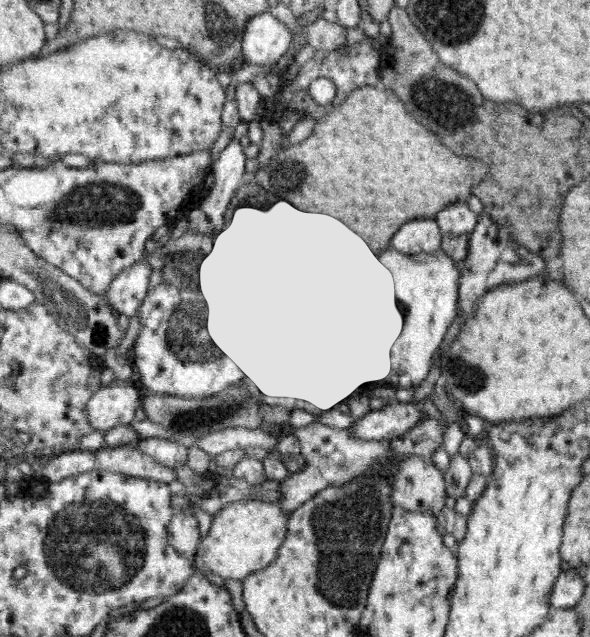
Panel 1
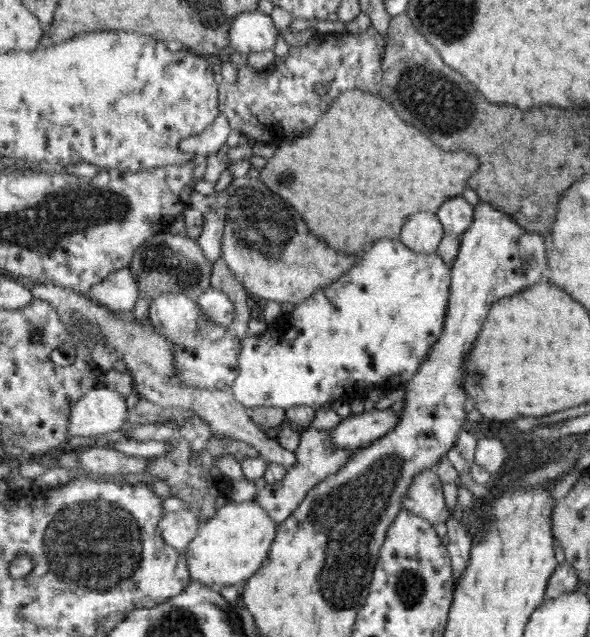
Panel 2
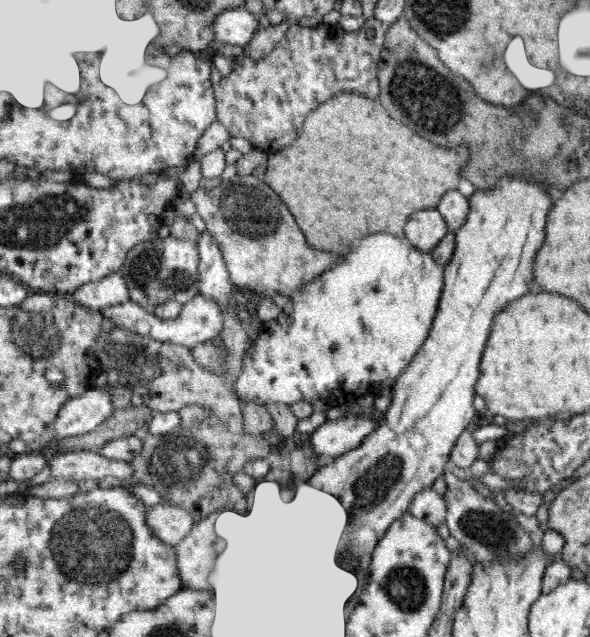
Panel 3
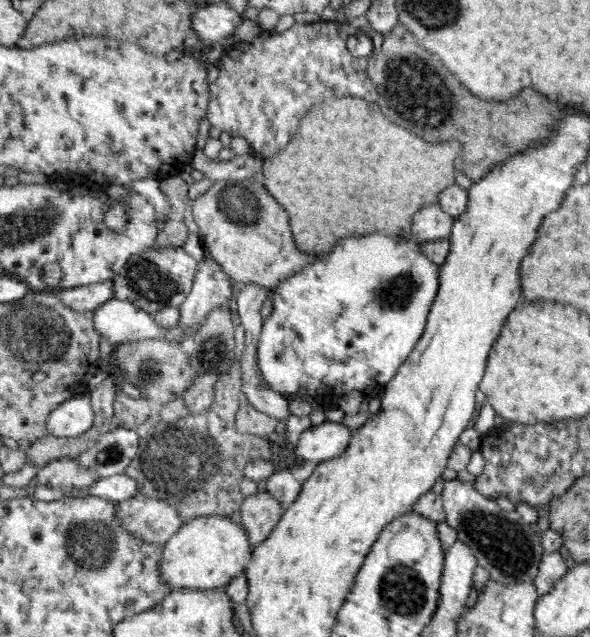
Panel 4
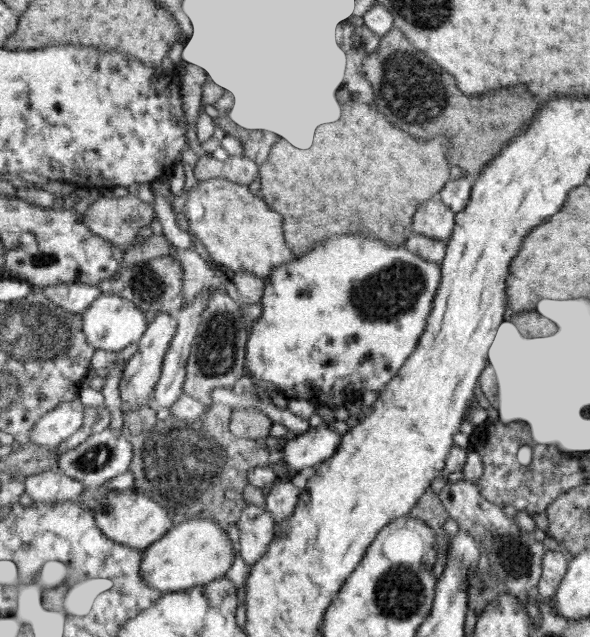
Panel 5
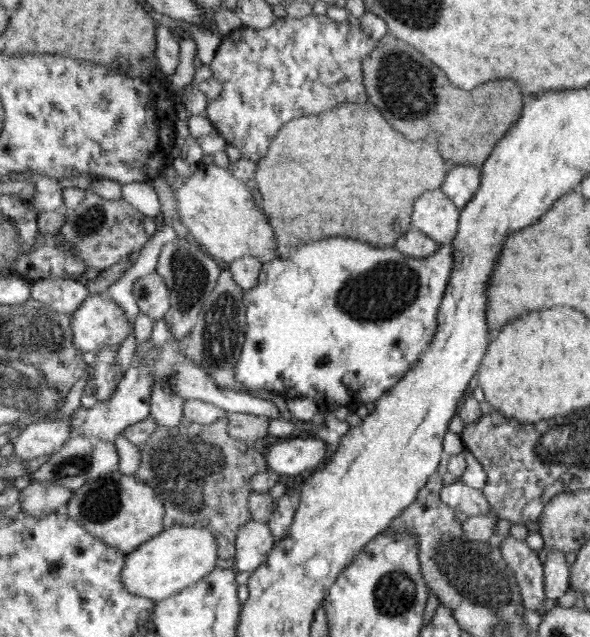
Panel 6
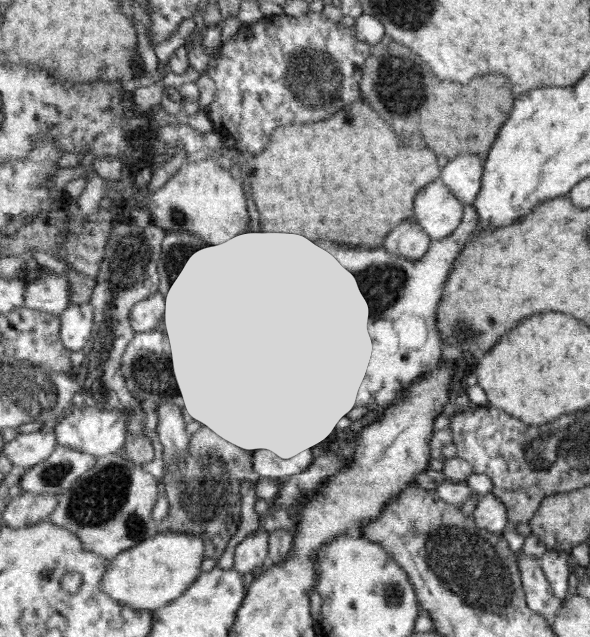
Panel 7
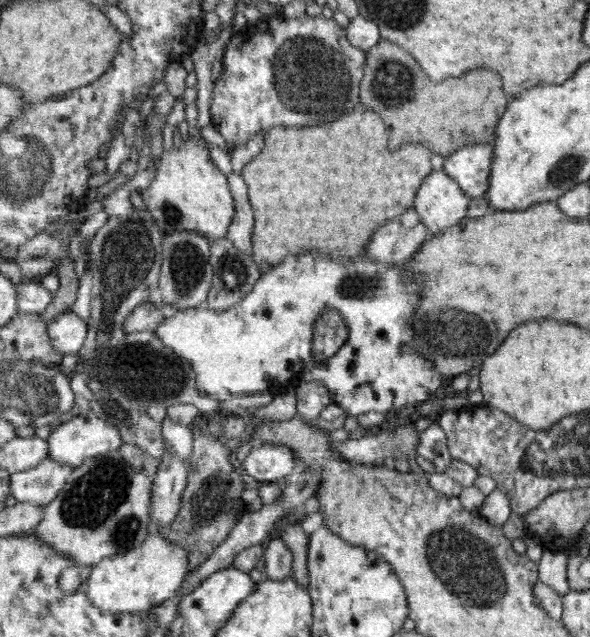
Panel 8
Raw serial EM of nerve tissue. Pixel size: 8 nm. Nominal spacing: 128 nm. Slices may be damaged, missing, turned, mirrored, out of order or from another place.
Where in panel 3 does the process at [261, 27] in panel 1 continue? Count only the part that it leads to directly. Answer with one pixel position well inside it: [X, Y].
[238, 26]

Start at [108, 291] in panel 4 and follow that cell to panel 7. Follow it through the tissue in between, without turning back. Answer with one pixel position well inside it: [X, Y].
[51, 294]

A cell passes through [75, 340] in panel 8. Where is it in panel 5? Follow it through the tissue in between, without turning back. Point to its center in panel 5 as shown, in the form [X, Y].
[113, 322]

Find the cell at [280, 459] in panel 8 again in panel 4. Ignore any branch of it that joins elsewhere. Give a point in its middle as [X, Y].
[328, 440]

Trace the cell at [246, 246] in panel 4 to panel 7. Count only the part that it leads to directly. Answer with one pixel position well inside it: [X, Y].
[202, 198]

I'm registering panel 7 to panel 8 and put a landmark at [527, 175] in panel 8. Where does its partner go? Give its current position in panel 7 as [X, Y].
[527, 175]

